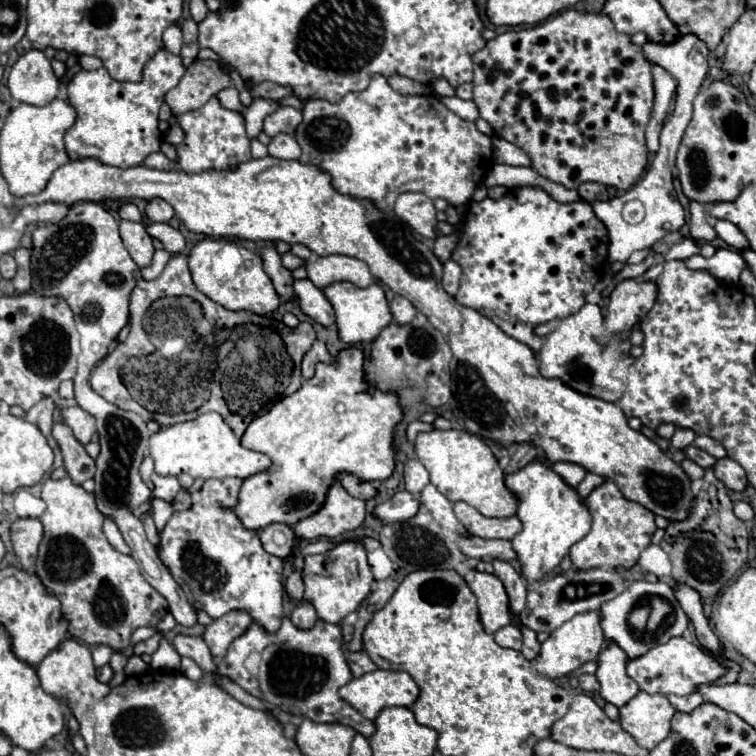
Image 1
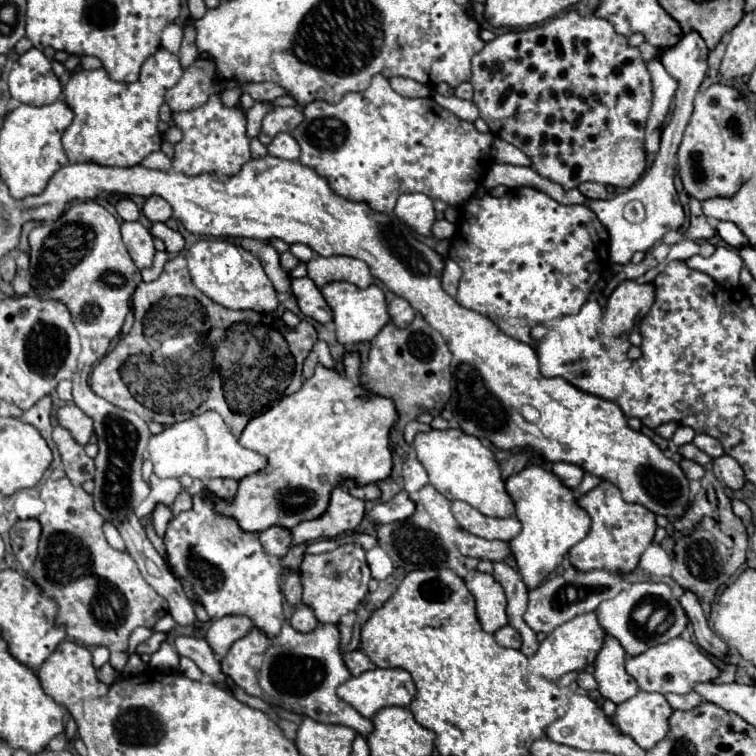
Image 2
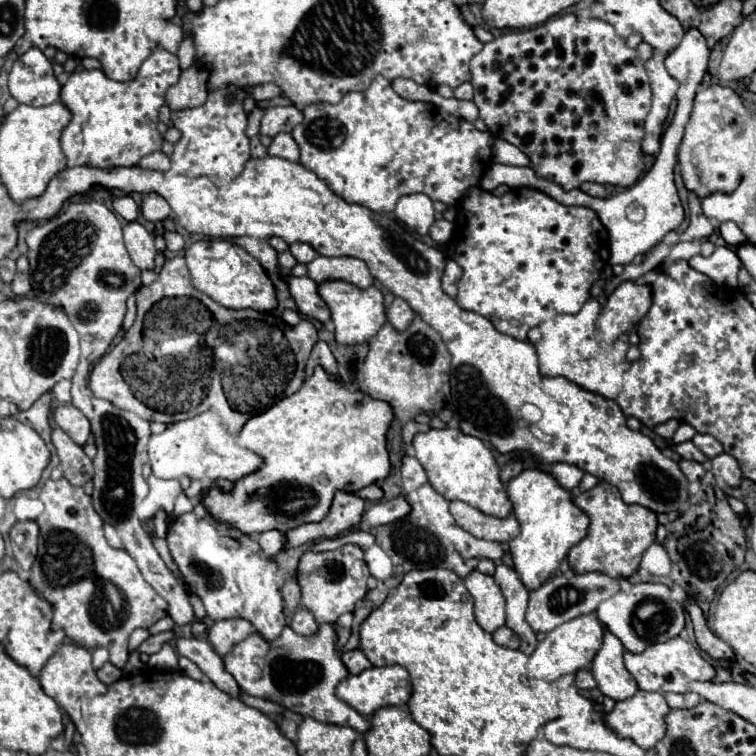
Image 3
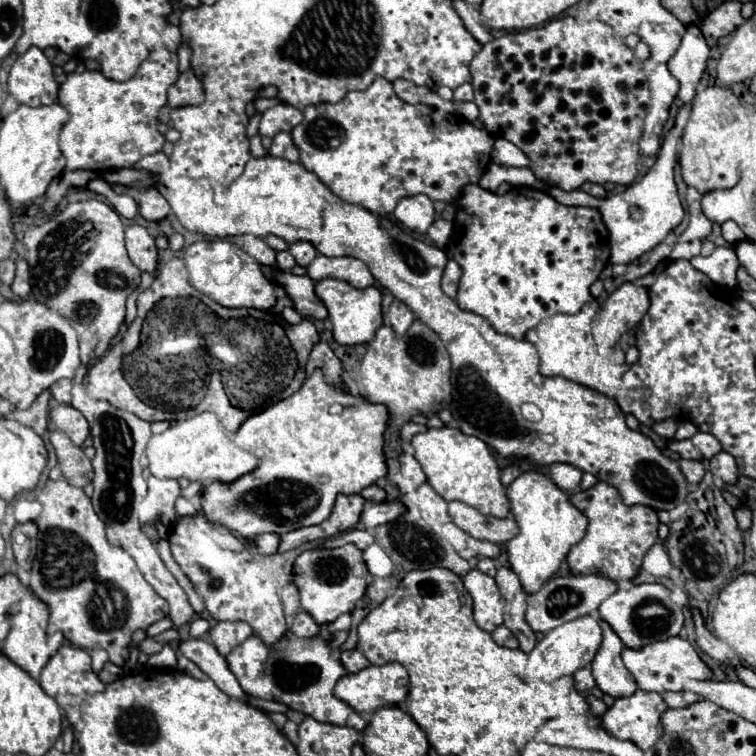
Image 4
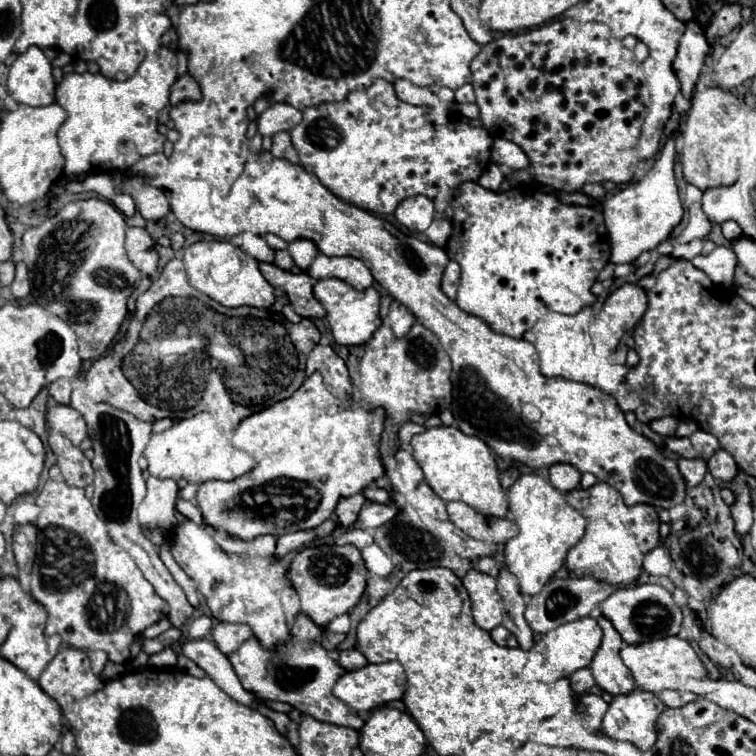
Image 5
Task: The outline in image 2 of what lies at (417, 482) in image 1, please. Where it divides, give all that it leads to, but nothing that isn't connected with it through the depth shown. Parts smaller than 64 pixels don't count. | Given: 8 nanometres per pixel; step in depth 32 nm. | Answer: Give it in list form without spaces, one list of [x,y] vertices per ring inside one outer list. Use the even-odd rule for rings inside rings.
[[[408,458],[402,468],[404,478],[404,490],[406,492],[418,492],[424,484],[428,484],[428,472],[416,458]]]

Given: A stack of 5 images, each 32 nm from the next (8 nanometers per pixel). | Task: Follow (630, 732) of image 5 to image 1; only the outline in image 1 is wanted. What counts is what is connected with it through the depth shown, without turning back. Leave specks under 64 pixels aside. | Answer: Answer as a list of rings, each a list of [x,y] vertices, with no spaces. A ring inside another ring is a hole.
[[[638,692],[624,708],[620,708],[622,728],[642,746],[652,750],[670,732],[670,720],[676,708],[662,694]]]

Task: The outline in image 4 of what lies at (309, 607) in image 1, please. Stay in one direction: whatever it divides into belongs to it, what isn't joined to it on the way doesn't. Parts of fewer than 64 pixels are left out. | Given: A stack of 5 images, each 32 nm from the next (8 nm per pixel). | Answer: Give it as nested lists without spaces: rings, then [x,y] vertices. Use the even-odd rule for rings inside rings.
[[[300,610],[300,612],[296,612],[294,624],[292,624],[290,630],[292,630],[296,636],[300,636],[300,638],[312,638],[312,636],[316,636],[316,634],[320,632],[320,626],[312,620],[312,616],[310,616],[308,612]]]

